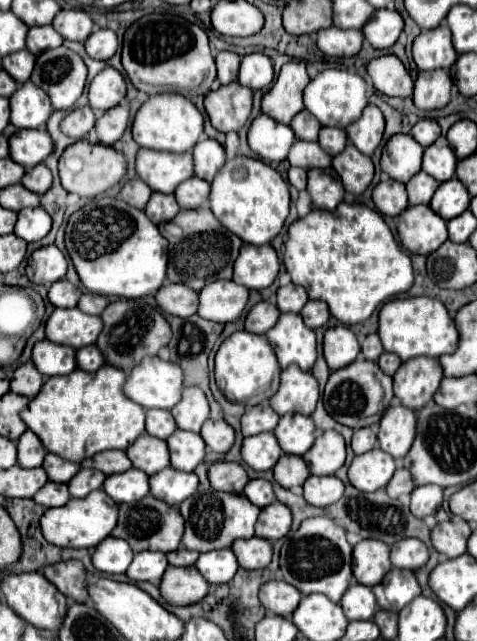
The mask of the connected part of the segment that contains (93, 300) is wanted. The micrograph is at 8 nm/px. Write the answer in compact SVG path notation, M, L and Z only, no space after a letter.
M84 293L78 301L78 309L88 313L88 315L100 315L108 305L108 299L96 293Z

